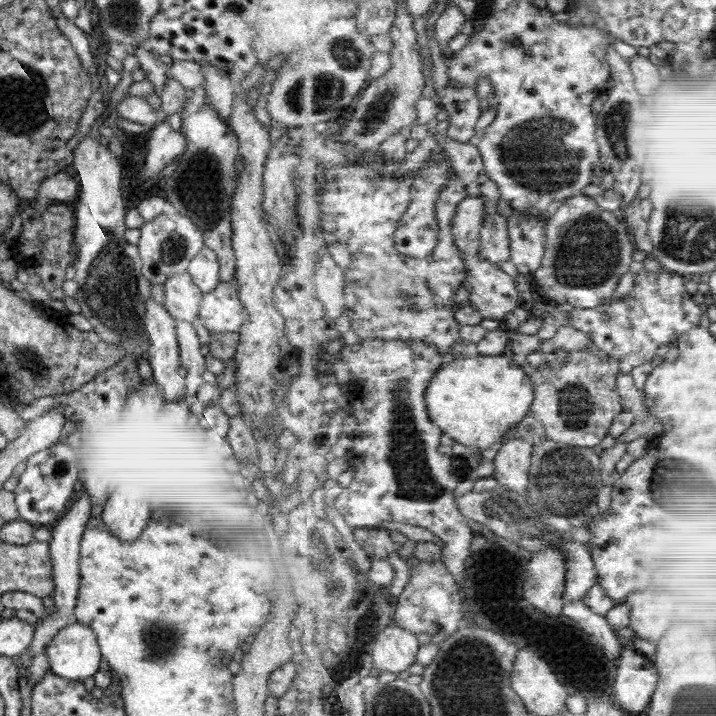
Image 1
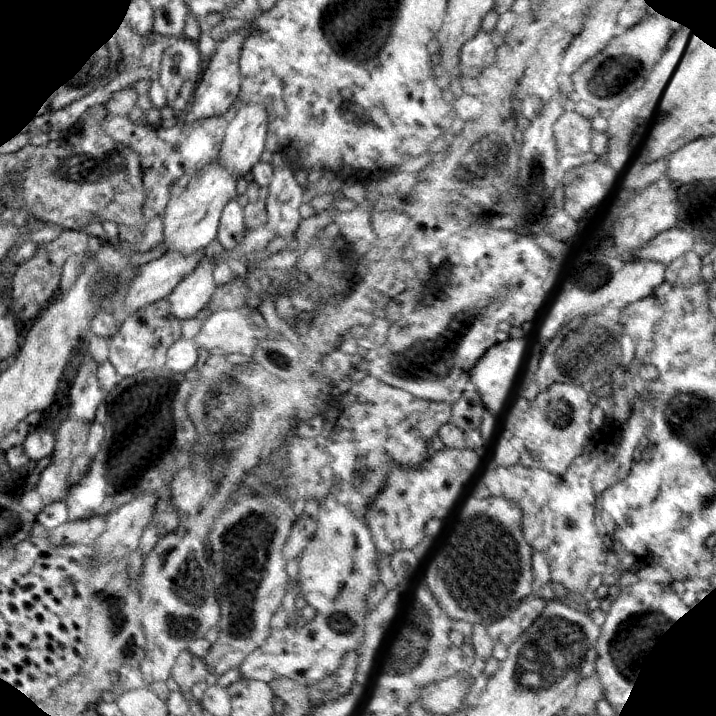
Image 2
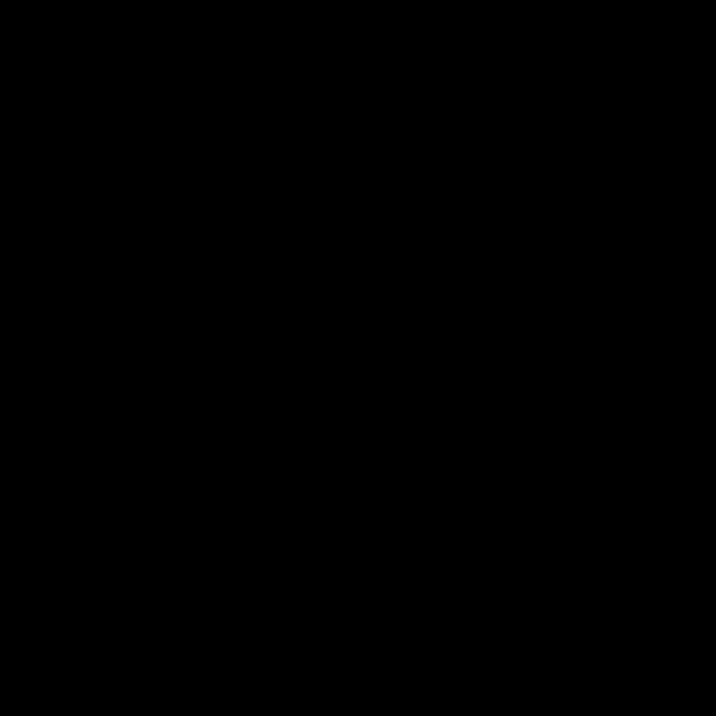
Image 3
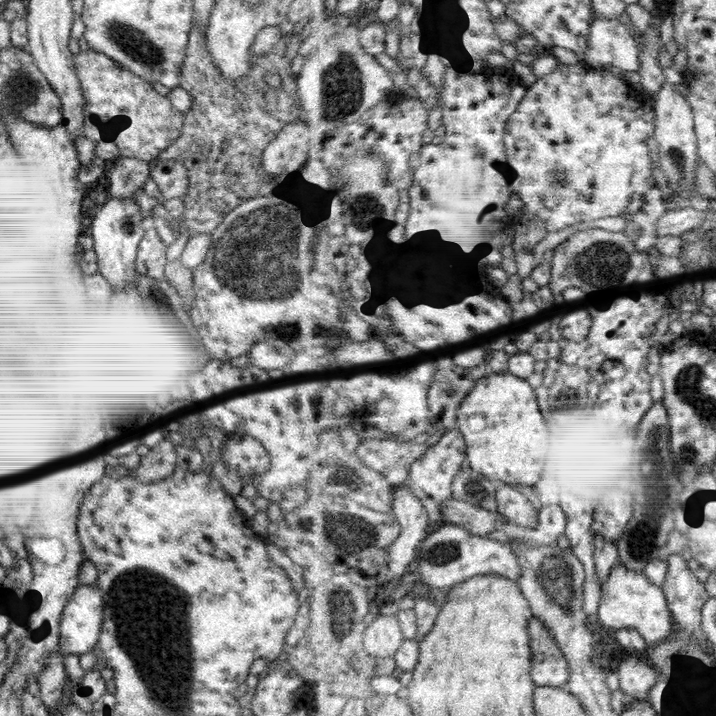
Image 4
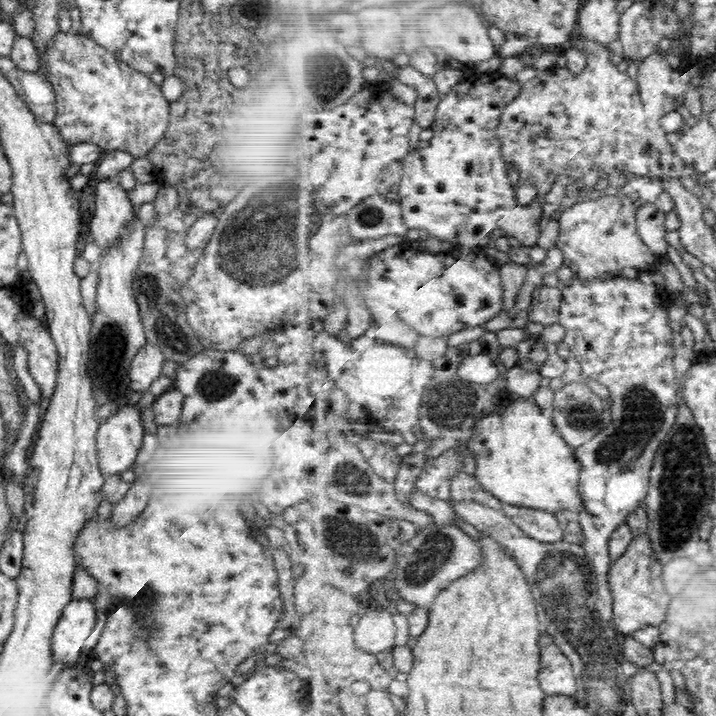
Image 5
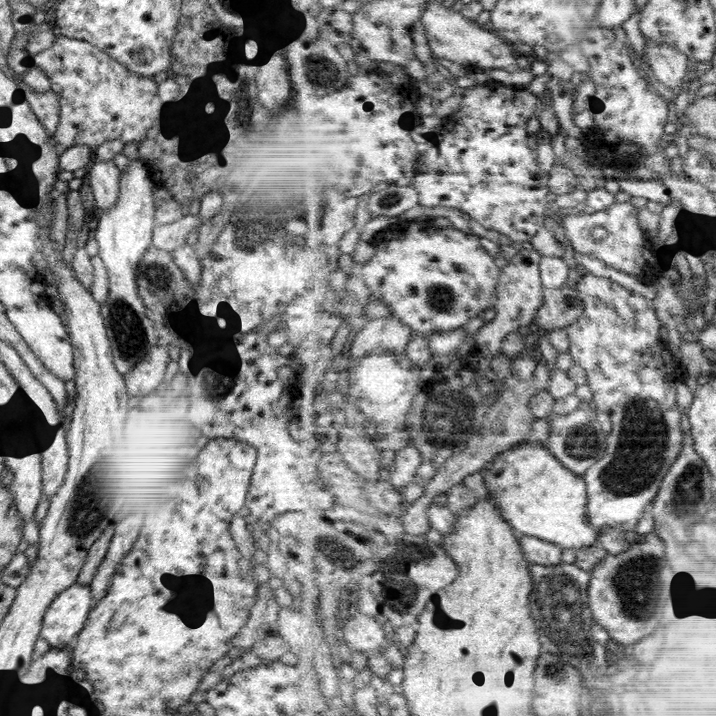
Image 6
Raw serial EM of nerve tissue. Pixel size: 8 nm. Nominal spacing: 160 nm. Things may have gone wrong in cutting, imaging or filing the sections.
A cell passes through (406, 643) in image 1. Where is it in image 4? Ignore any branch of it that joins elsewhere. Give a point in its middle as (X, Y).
(384, 638)

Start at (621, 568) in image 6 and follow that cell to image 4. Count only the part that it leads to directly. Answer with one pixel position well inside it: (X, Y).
(630, 600)

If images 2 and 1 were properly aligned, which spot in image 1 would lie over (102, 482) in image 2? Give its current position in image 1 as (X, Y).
(202, 119)

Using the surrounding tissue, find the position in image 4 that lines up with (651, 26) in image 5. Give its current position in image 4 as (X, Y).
(663, 37)

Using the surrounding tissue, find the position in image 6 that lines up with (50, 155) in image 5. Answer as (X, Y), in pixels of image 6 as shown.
(54, 155)

